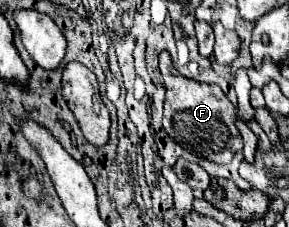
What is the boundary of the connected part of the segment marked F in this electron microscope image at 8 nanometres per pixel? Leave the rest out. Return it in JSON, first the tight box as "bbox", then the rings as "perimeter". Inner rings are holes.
{"bbox":[159,52,243,164],"perimeter":[[[169,52],[159,54],[159,70],[167,88],[167,98],[165,98],[165,118],[163,126],[167,134],[187,152],[207,158],[213,162],[227,164],[231,158],[241,152],[243,142],[241,134],[235,126],[235,106],[229,102],[229,98],[223,94],[223,90],[217,84],[201,84],[193,82],[185,76],[181,76],[173,62]]]}

